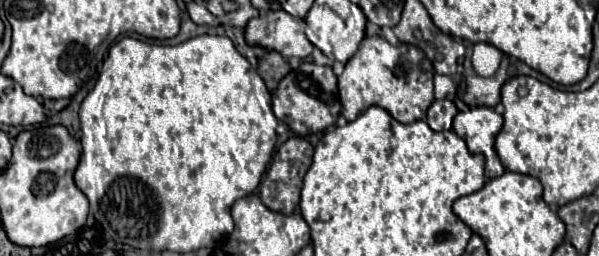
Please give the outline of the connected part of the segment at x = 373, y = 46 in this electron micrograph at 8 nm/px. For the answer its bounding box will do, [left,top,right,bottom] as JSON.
[338,37,433,123]

